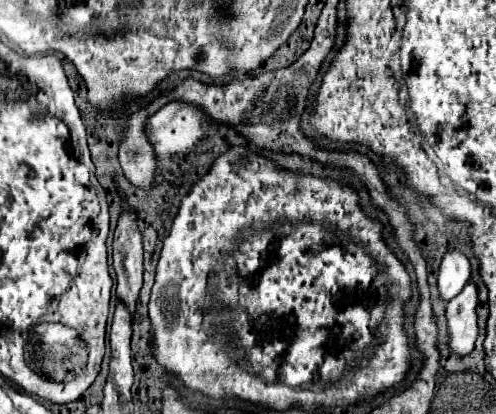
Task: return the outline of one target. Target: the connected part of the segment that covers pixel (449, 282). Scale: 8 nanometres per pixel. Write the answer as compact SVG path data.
M449 248L443 256L441 268L439 268L439 292L445 302L457 296L457 292L463 290L465 282L471 276L471 264L469 258L459 248Z

